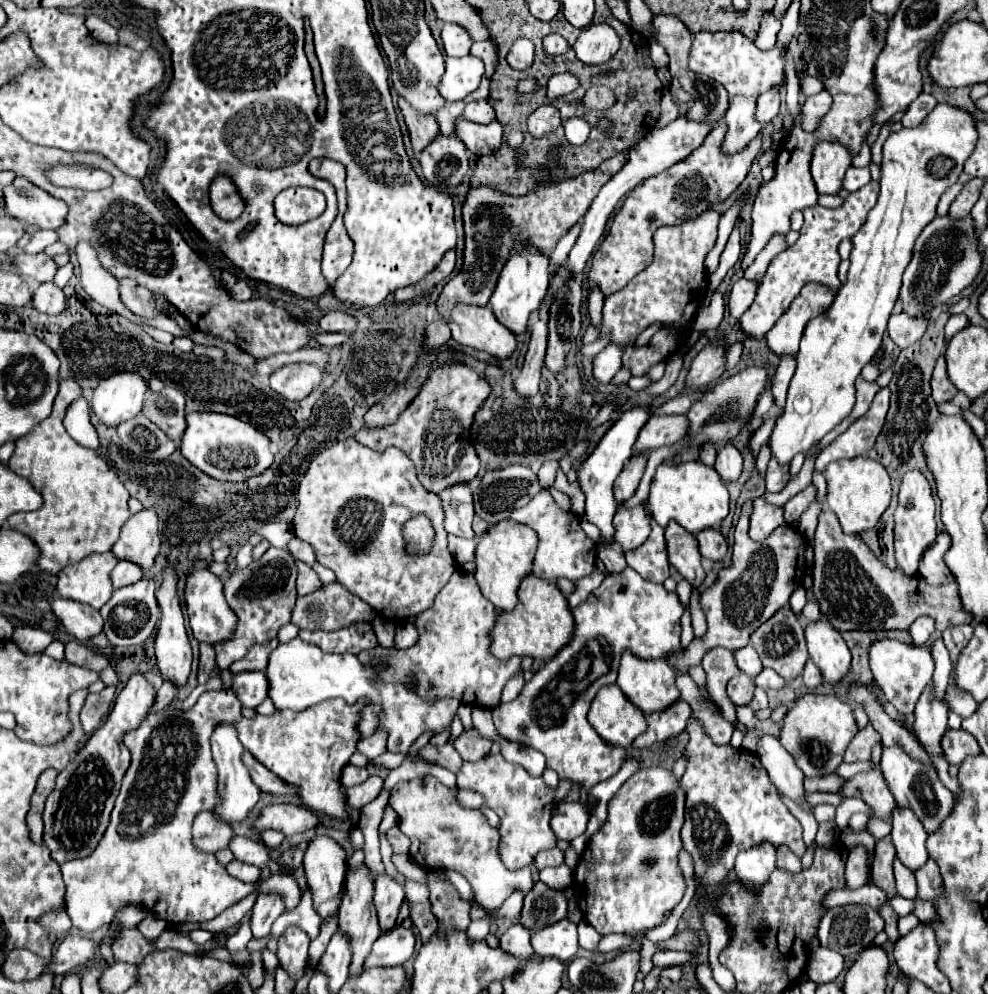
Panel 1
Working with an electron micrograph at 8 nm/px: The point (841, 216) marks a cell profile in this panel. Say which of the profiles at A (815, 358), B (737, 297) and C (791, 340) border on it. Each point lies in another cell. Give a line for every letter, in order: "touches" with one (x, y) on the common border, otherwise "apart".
A: touches (868, 211)
B: touches (751, 303)
C: touches (795, 298)

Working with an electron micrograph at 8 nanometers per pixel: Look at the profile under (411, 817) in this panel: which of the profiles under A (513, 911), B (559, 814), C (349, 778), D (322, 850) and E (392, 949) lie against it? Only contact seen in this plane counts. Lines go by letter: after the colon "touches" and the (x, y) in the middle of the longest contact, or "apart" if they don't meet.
A: touches (506, 899)
B: apart
C: apart
D: apart
E: apart

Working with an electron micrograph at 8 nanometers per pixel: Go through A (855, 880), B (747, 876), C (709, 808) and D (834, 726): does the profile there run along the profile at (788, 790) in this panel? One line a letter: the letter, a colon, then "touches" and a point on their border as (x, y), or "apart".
A: apart
B: apart
C: touches (767, 774)
D: touches (792, 757)

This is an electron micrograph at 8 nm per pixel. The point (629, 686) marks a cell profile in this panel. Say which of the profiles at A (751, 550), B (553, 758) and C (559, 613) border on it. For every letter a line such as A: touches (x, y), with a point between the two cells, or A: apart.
A: touches (669, 664)
B: touches (635, 655)
C: apart

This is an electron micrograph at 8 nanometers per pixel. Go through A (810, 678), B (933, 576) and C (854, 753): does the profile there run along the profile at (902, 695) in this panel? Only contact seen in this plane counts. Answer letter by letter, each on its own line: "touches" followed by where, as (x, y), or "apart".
A: apart
B: apart
C: apart

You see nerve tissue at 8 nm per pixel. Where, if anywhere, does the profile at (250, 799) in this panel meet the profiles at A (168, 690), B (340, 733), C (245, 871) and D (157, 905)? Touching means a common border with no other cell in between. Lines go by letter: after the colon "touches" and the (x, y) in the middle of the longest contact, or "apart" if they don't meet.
A: apart
B: touches (239, 738)
C: apart
D: touches (214, 761)

